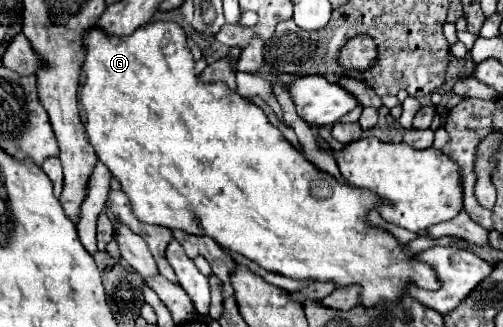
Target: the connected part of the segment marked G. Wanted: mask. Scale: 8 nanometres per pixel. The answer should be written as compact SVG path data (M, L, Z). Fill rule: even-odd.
M164 20L148 22L140 28L136 28L134 34L130 34L130 36L112 36L112 34L102 32L102 28L98 28L98 26L88 30L84 34L84 64L82 64L82 72L80 72L80 102L82 102L84 112L86 112L86 114L82 114L82 118L84 118L84 128L86 128L88 140L94 146L98 160L102 164L106 164L106 168L112 172L112 176L120 182L122 192L128 196L130 208L140 222L166 226L170 230L180 228L180 230L184 230L188 234L196 234L196 236L210 236L218 244L222 244L224 248L246 256L248 260L256 262L264 270L278 272L278 274L288 276L288 278L334 280L338 286L360 284L362 286L362 298L360 298L362 306L376 306L382 300L392 300L392 302L398 300L406 292L408 282L414 282L416 286L428 288L428 290L440 288L440 282L436 280L434 272L428 270L428 264L416 262L414 258L410 258L392 234L378 230L378 228L372 228L366 222L366 212L376 206L376 196L372 196L372 192L368 192L364 188L352 188L352 186L340 184L330 174L324 174L322 170L318 170L314 164L310 164L304 158L302 152L298 152L280 134L280 130L274 124L270 124L270 120L266 118L262 108L258 108L248 98L242 98L238 92L230 90L224 82L204 82L200 78L200 74L194 72L194 56L192 56L190 48L186 46L186 32L176 22L164 22Z

